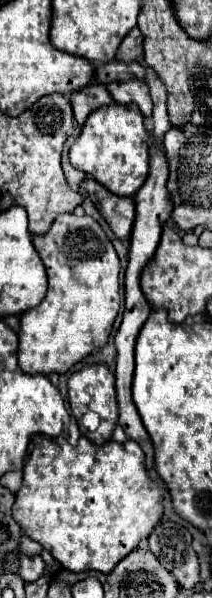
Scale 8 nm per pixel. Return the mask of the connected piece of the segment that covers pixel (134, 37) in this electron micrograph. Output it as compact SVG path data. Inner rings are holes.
M133 28L121 42L115 58L121 62L133 62L137 56L143 54L143 36L139 32L139 28Z

